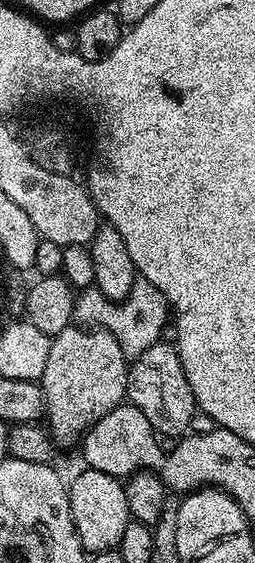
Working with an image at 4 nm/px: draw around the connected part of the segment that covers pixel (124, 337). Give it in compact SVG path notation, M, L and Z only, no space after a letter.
M142 277L136 278L129 297L125 297L119 303L107 299L92 285L80 290L75 296L74 322L88 329L107 331L113 337L117 337L121 353L127 356L128 360L134 361L150 346L162 340L163 327L169 322L167 298Z

